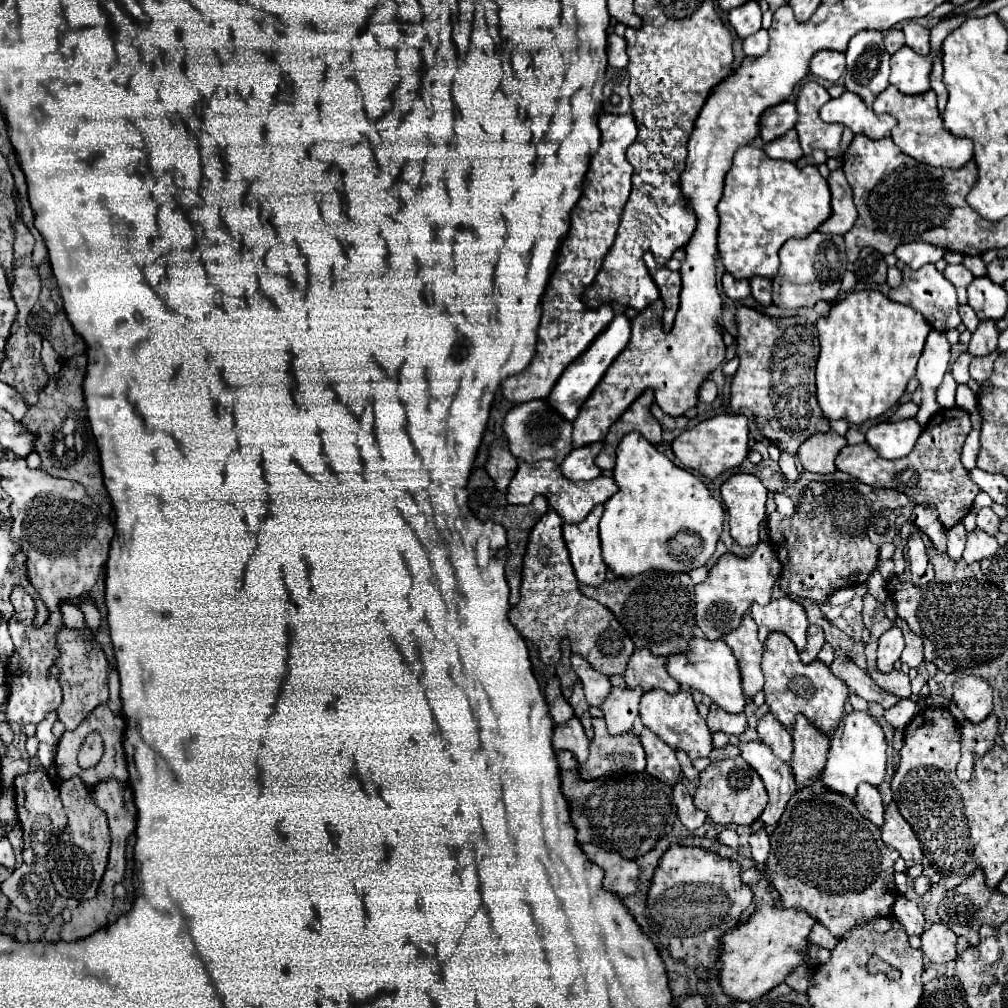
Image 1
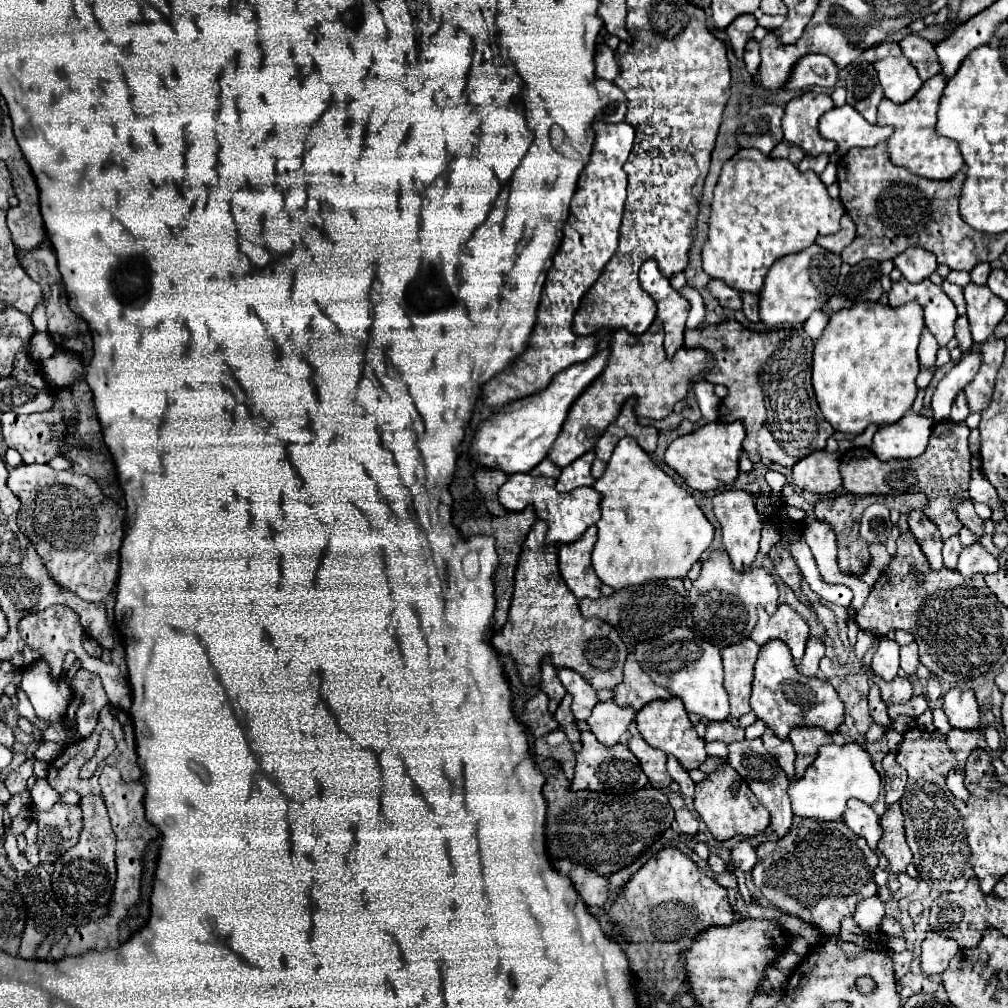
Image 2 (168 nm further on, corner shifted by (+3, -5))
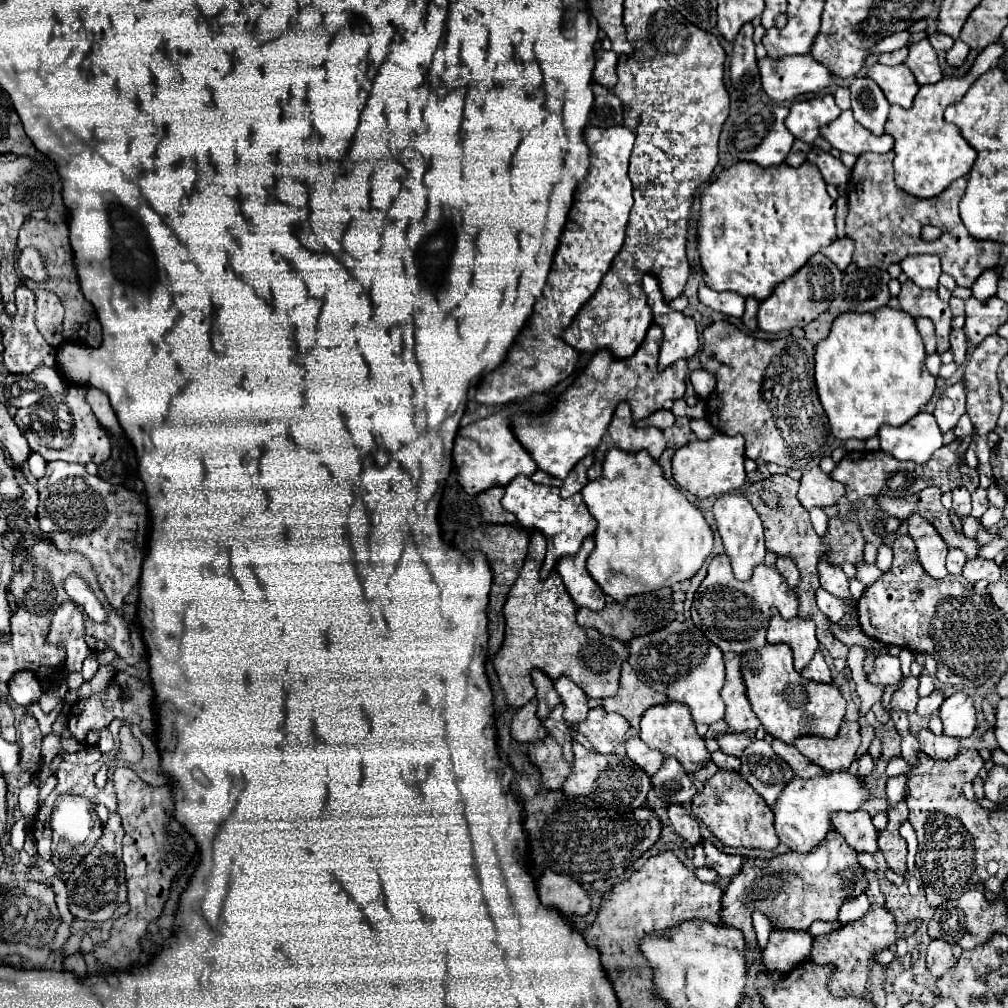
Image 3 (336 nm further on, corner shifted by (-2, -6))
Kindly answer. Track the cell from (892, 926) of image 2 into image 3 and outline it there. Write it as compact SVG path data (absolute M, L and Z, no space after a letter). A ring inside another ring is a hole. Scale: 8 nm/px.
M873 905L871 911L863 919L859 919L855 923L847 923L835 933L815 937L811 961L819 963L819 965L827 965L827 963L835 965L835 973L829 983L829 991L835 997L863 995L867 991L865 983L867 983L867 971L869 971L869 963L871 963L873 953L877 949L885 949L885 947L893 945L895 941L897 941L897 929L895 929L893 915L887 909Z

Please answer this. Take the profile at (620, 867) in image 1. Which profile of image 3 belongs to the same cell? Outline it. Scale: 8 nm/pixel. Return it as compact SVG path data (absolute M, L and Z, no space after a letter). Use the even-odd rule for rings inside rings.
M545 871L537 883L543 905L557 907L563 915L587 915L591 911L589 893L571 877Z

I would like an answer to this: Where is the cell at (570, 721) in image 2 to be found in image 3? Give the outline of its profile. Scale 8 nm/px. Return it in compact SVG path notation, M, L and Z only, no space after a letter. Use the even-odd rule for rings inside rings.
M557 705L557 707L553 709L553 713L545 719L545 727L547 727L547 731L561 743L563 755L565 755L565 759L571 763L571 761L573 761L573 751L571 751L573 731L571 731L571 725L563 719L563 707L561 707L561 705Z

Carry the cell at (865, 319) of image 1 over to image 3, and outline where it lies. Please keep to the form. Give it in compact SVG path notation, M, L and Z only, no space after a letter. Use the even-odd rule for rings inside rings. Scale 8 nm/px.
M881 307L873 313L841 313L827 339L815 351L815 385L823 409L829 417L831 433L839 439L869 439L875 437L883 423L903 425L929 403L935 391L935 377L925 367L925 347L917 331L915 317L893 307Z

